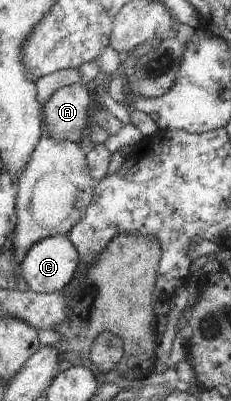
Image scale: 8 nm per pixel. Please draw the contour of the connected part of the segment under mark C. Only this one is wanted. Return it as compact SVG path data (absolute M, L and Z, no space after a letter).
M67 235L51 236L29 249L22 261L22 278L33 291L60 292L76 275L78 261Z

